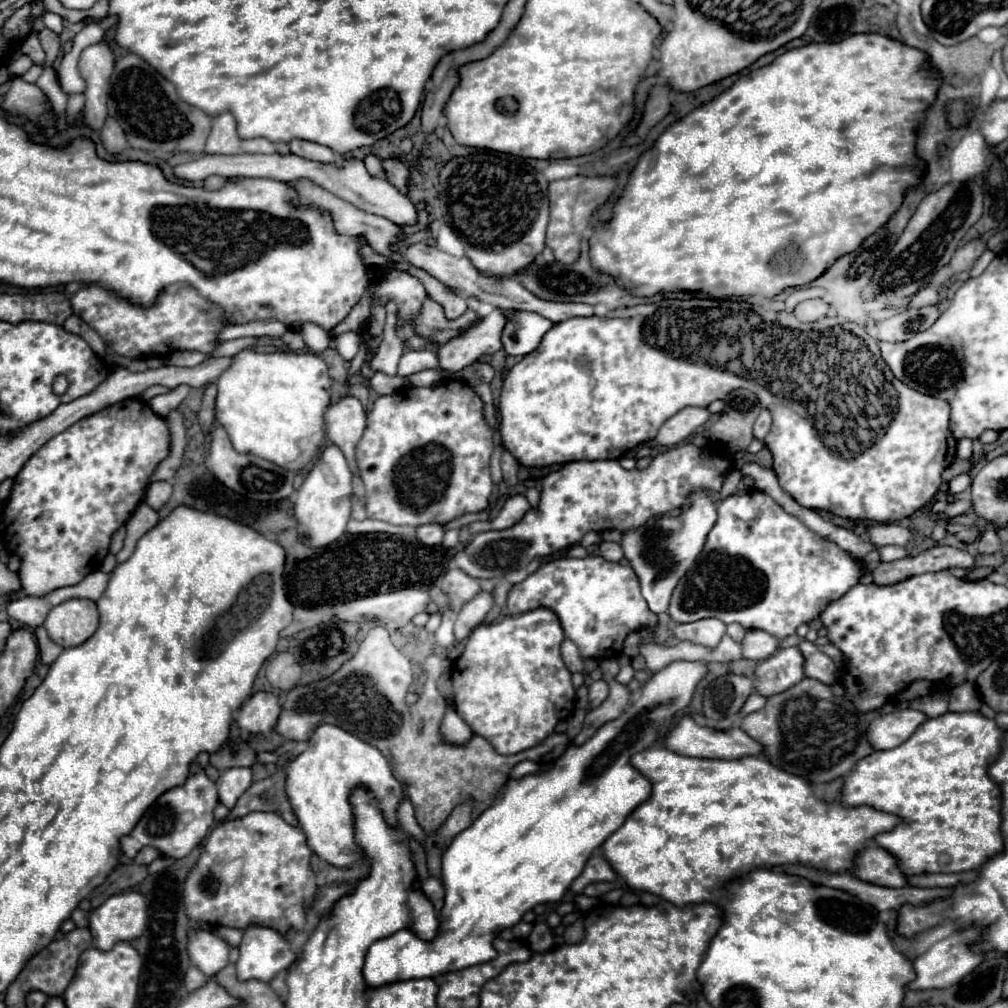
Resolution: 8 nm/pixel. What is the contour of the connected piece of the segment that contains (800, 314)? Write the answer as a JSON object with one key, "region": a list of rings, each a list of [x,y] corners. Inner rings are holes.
{"region":[[[810,299],[810,301],[802,301],[796,305],[794,309],[794,315],[800,319],[800,321],[816,321],[820,317],[824,317],[828,311],[828,305],[820,299]]]}

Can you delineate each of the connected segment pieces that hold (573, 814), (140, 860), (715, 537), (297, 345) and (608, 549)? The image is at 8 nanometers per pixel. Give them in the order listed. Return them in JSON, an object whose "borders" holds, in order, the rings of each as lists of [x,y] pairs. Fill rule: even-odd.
{"borders":[[[[704,661],[670,663],[648,679],[640,691],[640,699],[634,701],[618,719],[600,727],[600,731],[584,745],[570,745],[552,771],[540,771],[524,779],[510,781],[500,799],[466,831],[456,835],[442,855],[442,883],[446,897],[440,913],[442,923],[438,935],[432,941],[424,941],[412,929],[402,929],[386,939],[378,939],[366,953],[362,971],[366,987],[378,989],[406,979],[434,979],[448,971],[496,959],[498,953],[492,945],[496,933],[514,927],[522,915],[538,903],[560,901],[570,883],[582,873],[592,851],[596,851],[626,821],[626,815],[630,815],[634,807],[650,797],[650,781],[630,767],[630,755],[650,747],[658,739],[660,731],[668,731],[674,725],[676,717],[688,707],[694,687],[706,673],[708,665]]],[[[142,847],[142,851],[138,851],[138,855],[134,857],[134,863],[136,865],[150,865],[158,857],[160,857],[160,853],[154,851],[154,847]]],[[[752,489],[718,503],[718,523],[696,563],[676,585],[668,615],[674,623],[716,617],[726,625],[738,623],[744,629],[760,629],[782,639],[798,625],[820,617],[832,601],[860,581],[862,573],[862,561],[818,537],[766,493]]],[[[288,330],[282,337],[283,344],[292,351],[298,351],[306,347],[302,336],[298,331]]],[[[602,541],[600,543],[600,555],[606,559],[606,561],[620,561],[622,559],[622,547],[618,547],[618,543],[612,543],[612,541]]]]}

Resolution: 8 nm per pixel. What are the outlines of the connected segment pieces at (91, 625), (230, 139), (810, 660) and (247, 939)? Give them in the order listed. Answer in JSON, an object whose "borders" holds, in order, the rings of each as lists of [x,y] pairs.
{"borders":[[[[68,599],[48,613],[44,629],[48,631],[48,637],[64,649],[76,647],[98,629],[96,603],[90,599]]],[[[222,113],[212,119],[212,133],[206,141],[206,153],[220,153],[220,155],[238,155],[238,153],[278,153],[276,145],[268,139],[240,139],[236,133],[236,121],[230,113]]],[[[802,641],[802,643],[798,645],[798,649],[800,649],[802,657],[804,657],[804,675],[806,675],[806,677],[818,679],[818,681],[822,681],[822,683],[826,683],[826,685],[836,683],[836,677],[834,677],[836,665],[834,665],[834,661],[832,661],[830,657],[822,655],[822,653],[816,649],[816,645],[810,643],[810,641]]],[[[270,927],[244,929],[238,949],[240,957],[236,961],[236,975],[240,981],[258,979],[268,983],[296,961],[290,943]]]]}

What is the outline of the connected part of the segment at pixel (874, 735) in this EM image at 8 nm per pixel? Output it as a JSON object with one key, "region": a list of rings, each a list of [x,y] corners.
{"region":[[[900,709],[876,715],[868,725],[868,743],[874,749],[898,747],[902,739],[908,739],[914,733],[914,727],[918,727],[922,719],[926,719],[926,715],[916,709]]]}

